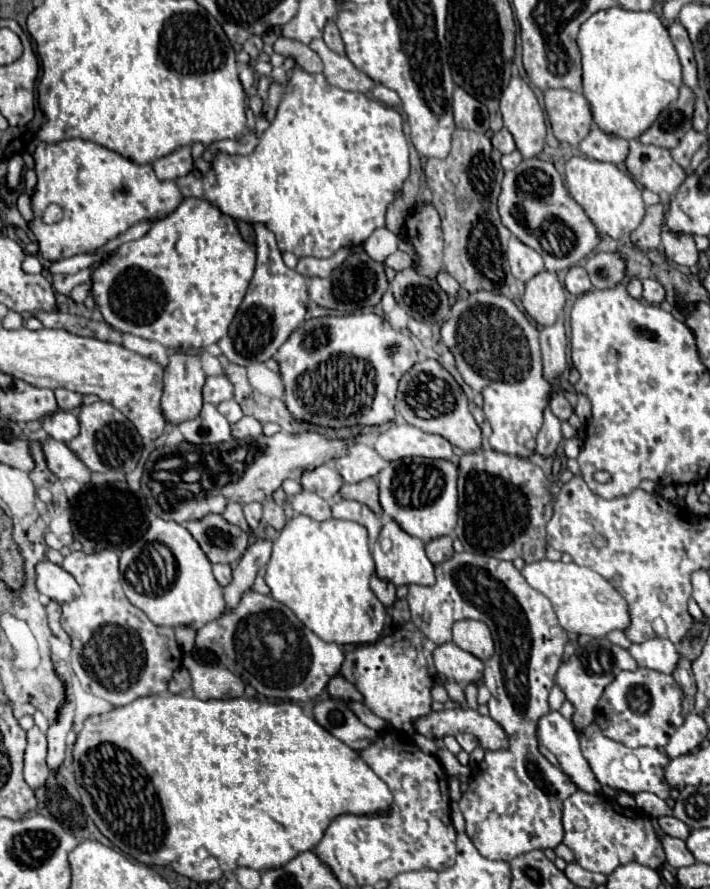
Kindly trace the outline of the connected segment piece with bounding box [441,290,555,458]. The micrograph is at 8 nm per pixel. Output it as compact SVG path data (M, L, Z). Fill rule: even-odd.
M477 290L453 302L451 316L441 326L441 340L453 352L463 380L485 398L483 412L493 428L491 448L521 458L531 456L543 424L543 410L555 388L543 376L539 330L507 296Z

